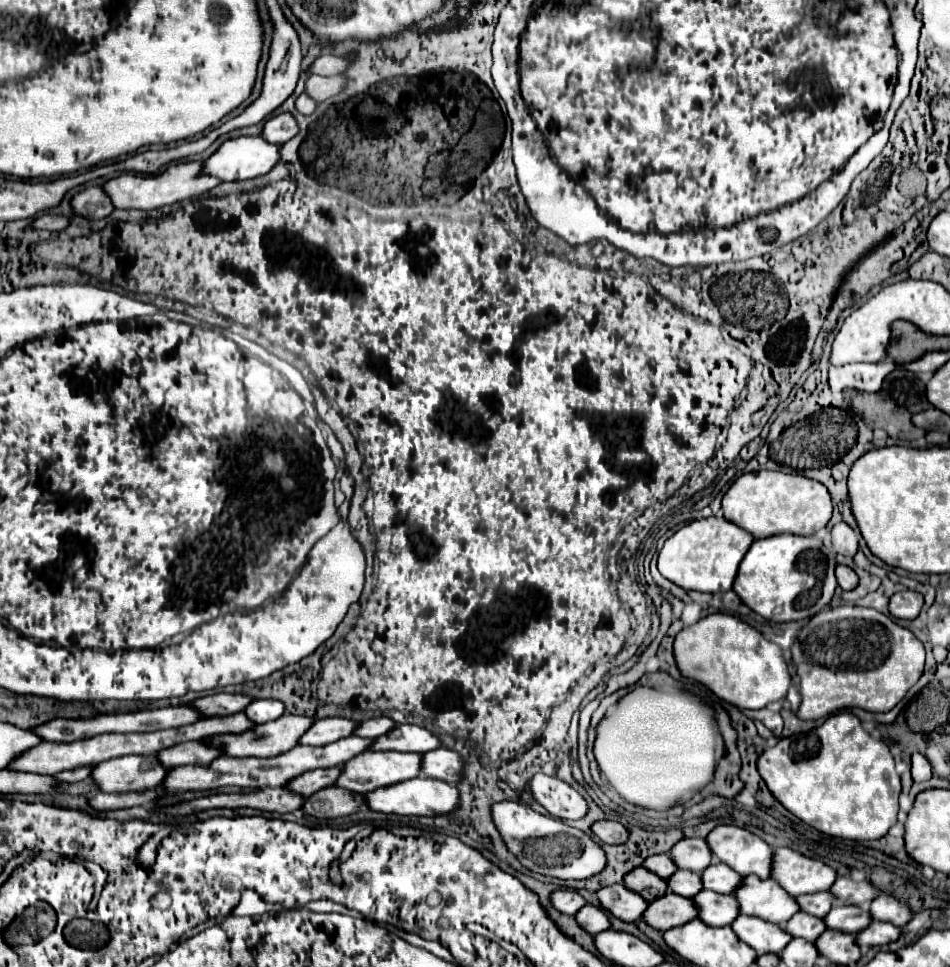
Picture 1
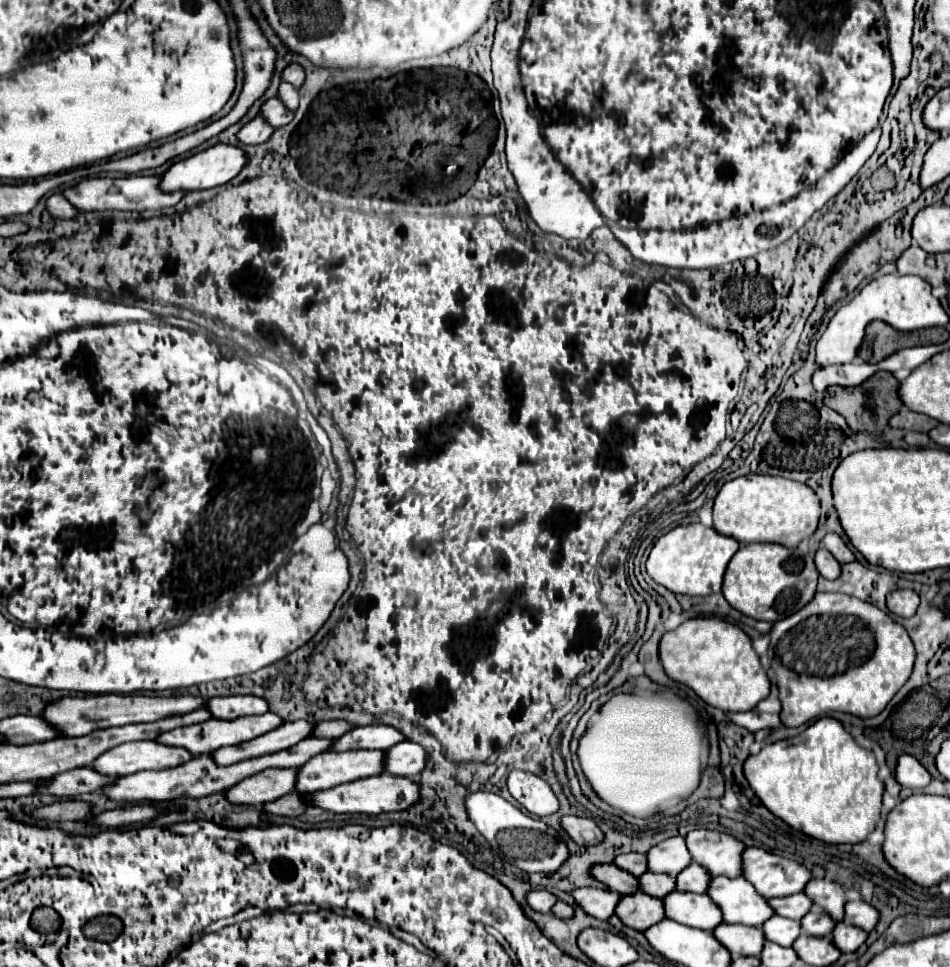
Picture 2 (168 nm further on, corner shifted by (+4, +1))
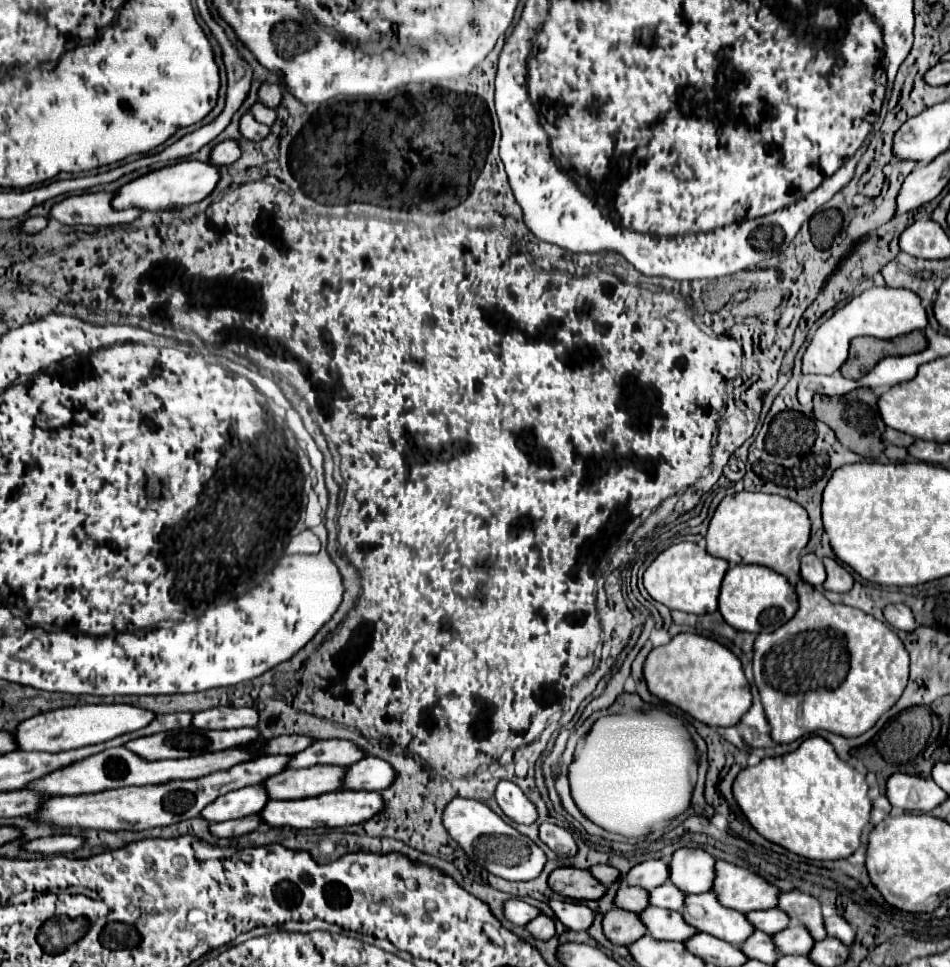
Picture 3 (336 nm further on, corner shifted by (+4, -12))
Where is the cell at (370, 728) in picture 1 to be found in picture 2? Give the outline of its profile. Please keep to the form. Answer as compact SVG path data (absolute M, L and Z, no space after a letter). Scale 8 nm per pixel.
M323 721L313 727L311 737L333 739L333 737L341 737L343 733L347 733L347 729L353 729L353 725L349 725L347 721Z

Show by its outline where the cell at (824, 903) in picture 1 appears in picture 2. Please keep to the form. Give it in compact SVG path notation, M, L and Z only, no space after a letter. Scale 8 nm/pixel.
M803 893L767 899L767 903L777 915L787 917L787 919L797 919L797 921L799 921L799 917L803 917L803 913L807 913L807 909L811 909L811 901L807 901L807 897L803 897Z

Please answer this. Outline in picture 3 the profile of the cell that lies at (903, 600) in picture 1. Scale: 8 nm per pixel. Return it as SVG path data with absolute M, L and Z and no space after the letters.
M889 604L885 606L883 610L885 614L885 620L893 626L893 628L899 628L899 630L915 630L915 618L913 618L913 612L909 606L905 604Z

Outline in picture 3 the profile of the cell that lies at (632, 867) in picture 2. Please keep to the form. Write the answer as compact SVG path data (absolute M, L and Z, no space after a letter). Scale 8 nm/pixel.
M609 864L607 866L595 866L591 870L593 870L593 876L597 876L605 886L611 886L613 882L617 882L621 878L621 872Z

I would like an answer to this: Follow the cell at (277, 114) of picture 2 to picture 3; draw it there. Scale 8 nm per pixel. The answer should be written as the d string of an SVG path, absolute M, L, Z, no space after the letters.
M243 114L243 118L241 118L241 136L243 136L243 138L253 140L253 142L259 142L259 140L263 140L269 132L271 132L269 126L263 126L261 122L255 122L253 114Z

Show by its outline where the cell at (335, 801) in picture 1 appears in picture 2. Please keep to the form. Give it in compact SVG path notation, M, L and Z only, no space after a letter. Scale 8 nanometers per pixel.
M289 793L289 795L285 795L285 797L279 797L279 799L263 805L263 811L265 811L265 813L285 815L285 817L297 817L297 815L301 815L305 809L307 809L307 807L301 803L301 795L299 795L299 793Z

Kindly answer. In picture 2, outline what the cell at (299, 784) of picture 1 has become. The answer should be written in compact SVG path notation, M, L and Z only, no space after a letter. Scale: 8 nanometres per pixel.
M265 769L225 791L225 799L237 805L261 805L295 789L295 769Z

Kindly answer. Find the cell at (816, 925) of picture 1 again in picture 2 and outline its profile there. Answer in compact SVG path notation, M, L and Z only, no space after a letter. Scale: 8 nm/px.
M773 915L771 919L767 919L761 925L761 931L763 931L763 937L767 937L767 941L773 941L781 947L791 947L795 937L799 937L801 933L797 921L791 921L779 915Z

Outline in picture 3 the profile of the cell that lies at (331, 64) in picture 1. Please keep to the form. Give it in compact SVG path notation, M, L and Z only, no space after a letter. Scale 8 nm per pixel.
M263 84L259 90L259 100L269 108L277 108L279 102L283 100L283 90L285 90L283 84Z

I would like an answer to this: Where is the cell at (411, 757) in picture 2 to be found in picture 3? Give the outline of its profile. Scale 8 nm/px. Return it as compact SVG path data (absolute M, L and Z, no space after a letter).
M367 756L361 762L349 766L347 776L345 776L345 788L347 790L373 790L373 792L383 792L387 786L395 782L395 768L375 756Z

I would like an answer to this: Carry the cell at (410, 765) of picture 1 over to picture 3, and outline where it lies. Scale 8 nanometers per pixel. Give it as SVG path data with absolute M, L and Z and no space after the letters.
M311 766L291 770L267 778L263 784L271 800L299 800L343 788L347 766Z

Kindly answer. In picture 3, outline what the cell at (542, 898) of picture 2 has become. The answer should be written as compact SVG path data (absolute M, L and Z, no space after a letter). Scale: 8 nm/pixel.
M511 898L511 900L507 902L505 912L507 912L505 916L507 916L513 924L517 924L517 926L525 926L525 922L529 922L531 918L537 918L537 916L541 914L535 906L531 906L531 904L523 902L523 900L517 900L517 898Z

